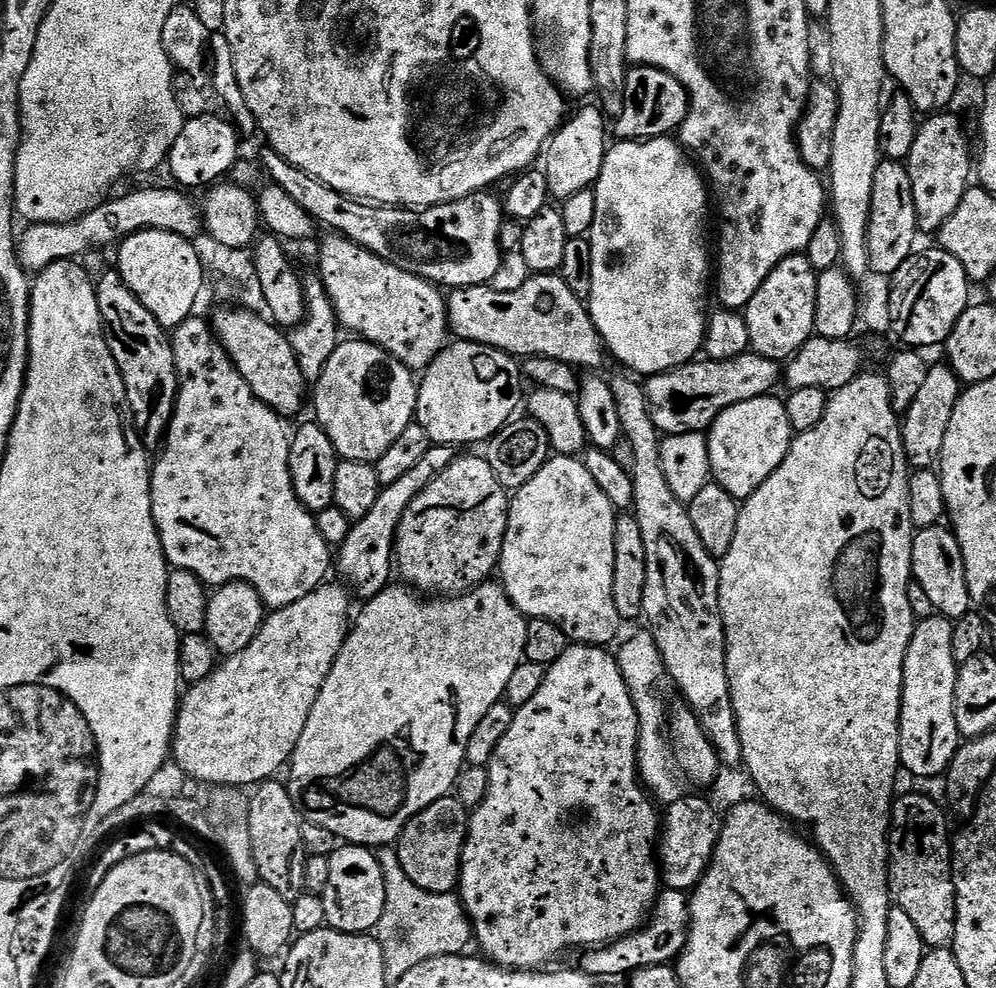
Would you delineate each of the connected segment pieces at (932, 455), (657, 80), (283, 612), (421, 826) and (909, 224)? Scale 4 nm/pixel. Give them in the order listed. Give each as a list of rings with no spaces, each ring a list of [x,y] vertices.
[[[933,363],[928,369],[923,386],[902,416],[904,453],[913,469],[935,469],[940,462],[942,446],[946,442],[946,430],[950,430],[950,417],[958,406],[962,385],[956,372],[947,363]]]
[[[632,66],[628,69],[628,77],[626,78],[626,86],[624,87],[624,105],[622,110],[615,117],[616,128],[614,124],[614,132],[616,132],[621,141],[624,142],[643,142],[653,138],[668,138],[673,135],[684,124],[685,118],[688,116],[688,92],[682,86],[682,82],[678,82],[678,78],[674,78],[670,74],[666,74],[657,68],[646,68],[643,66]]]
[[[325,582],[315,592],[306,594],[306,598],[265,615],[264,623],[246,650],[217,663],[210,678],[202,678],[202,682],[191,685],[183,693],[170,756],[186,775],[211,786],[259,786],[273,779],[276,771],[291,761],[298,738],[306,730],[306,718],[310,718],[310,710],[322,690],[322,682],[326,682],[350,631],[353,597],[343,583],[335,583]]]
[[[452,794],[426,806],[426,810],[410,818],[394,845],[402,862],[402,870],[410,874],[410,882],[422,886],[422,890],[427,892],[457,891],[460,883],[460,859],[464,853],[464,841],[468,839],[469,819],[469,809]]]
[[[881,159],[878,174],[874,174],[874,198],[870,200],[870,222],[868,223],[868,270],[874,277],[891,278],[896,271],[917,251],[918,214],[914,210],[914,186],[910,182],[907,167],[899,160]]]

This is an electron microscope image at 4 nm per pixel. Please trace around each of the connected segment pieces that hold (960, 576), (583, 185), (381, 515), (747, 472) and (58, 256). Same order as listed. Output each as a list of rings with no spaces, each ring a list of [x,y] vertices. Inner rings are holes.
[[[939,524],[919,529],[912,538],[911,560],[915,583],[929,595],[932,607],[939,615],[957,620],[971,611],[972,600],[961,548],[949,527]]]
[[[584,108],[573,116],[571,113],[547,145],[549,190],[557,201],[563,202],[579,191],[591,189],[600,176],[604,155],[610,147],[610,128],[604,125],[605,113],[596,108]]]
[[[437,444],[426,450],[425,456],[404,477],[398,478],[398,482],[383,485],[370,512],[353,523],[346,542],[338,549],[339,579],[357,597],[360,595],[361,601],[370,601],[383,588],[389,587],[391,580],[388,579],[394,576],[396,531],[402,522],[402,514],[406,514],[410,502],[414,502],[414,498],[418,498],[418,494],[422,494],[422,490],[426,490],[426,486],[430,486],[430,482],[434,482],[434,478],[438,478],[442,470],[449,468],[457,456],[457,449],[446,444]]]
[[[772,394],[750,398],[750,402],[738,402],[722,410],[707,433],[715,483],[722,485],[738,502],[753,496],[758,486],[762,486],[762,482],[766,482],[766,478],[782,466],[792,445],[794,433],[788,417],[788,405],[783,399],[776,398]]]
[[[140,188],[137,192],[128,192],[125,196],[118,197],[117,200],[105,199],[94,210],[90,210],[84,216],[79,216],[76,220],[71,220],[68,224],[28,224],[25,232],[21,236],[19,233],[16,240],[16,258],[25,273],[38,274],[44,268],[49,268],[51,264],[63,264],[73,258],[80,258],[76,256],[84,256],[95,248],[108,248],[111,244],[119,245],[127,236],[132,236],[136,232],[145,232],[147,228],[178,234],[185,236],[187,240],[195,241],[196,235],[201,235],[202,232],[201,209],[197,201],[195,204],[188,197],[191,195],[187,191],[172,188]]]

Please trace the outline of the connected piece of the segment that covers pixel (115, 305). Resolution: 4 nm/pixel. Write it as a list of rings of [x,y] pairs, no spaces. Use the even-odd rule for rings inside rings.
[[[117,269],[104,273],[95,285],[104,338],[122,374],[127,401],[131,404],[176,404],[176,359],[167,331],[125,285]]]

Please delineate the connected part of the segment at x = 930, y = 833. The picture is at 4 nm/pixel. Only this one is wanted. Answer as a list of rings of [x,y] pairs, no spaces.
[[[909,791],[893,801],[892,823],[889,829],[888,887],[895,907],[906,911],[926,942],[933,947],[945,947],[956,929],[956,883],[952,873],[952,834],[948,832],[948,818],[943,805],[930,797]]]

